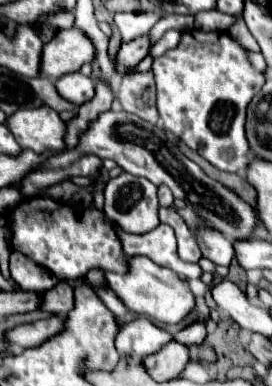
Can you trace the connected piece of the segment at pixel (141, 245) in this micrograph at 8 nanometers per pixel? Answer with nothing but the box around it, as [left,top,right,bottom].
[118,223,202,279]

